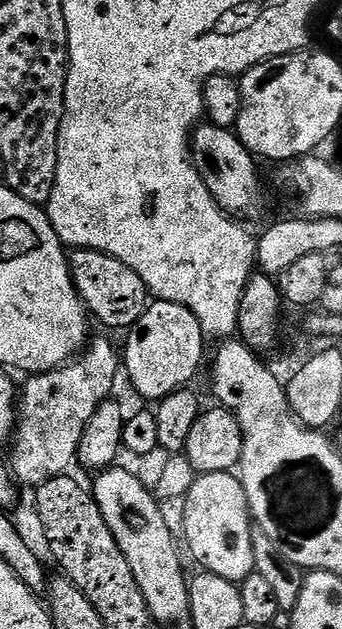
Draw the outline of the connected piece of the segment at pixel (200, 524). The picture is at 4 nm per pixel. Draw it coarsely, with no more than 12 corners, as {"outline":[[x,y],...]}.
{"outline":[[196,474],[182,538],[202,570],[255,570],[243,480]]}

